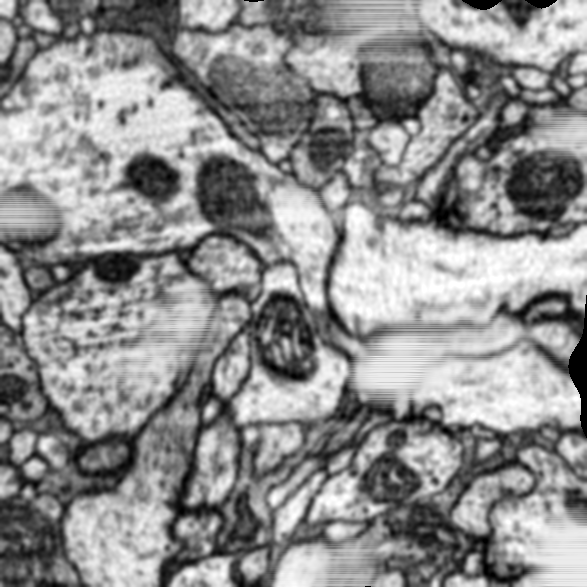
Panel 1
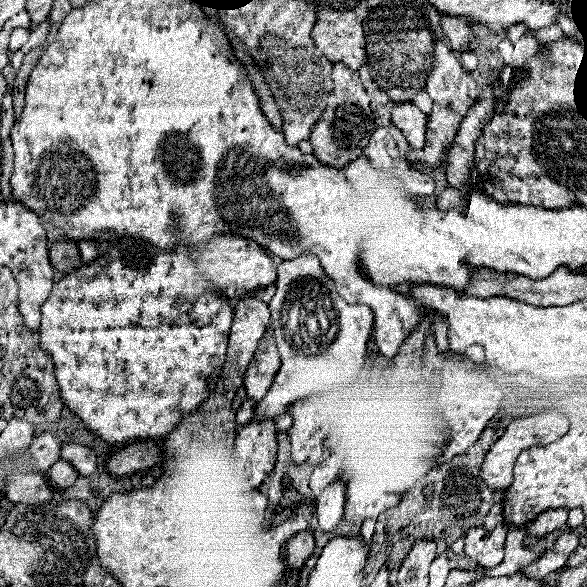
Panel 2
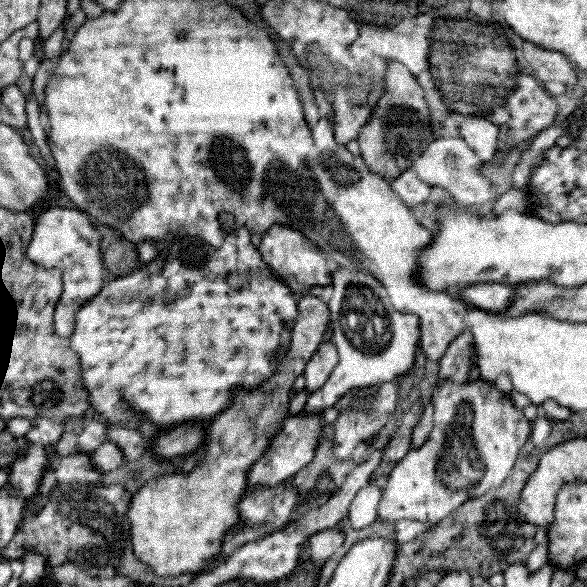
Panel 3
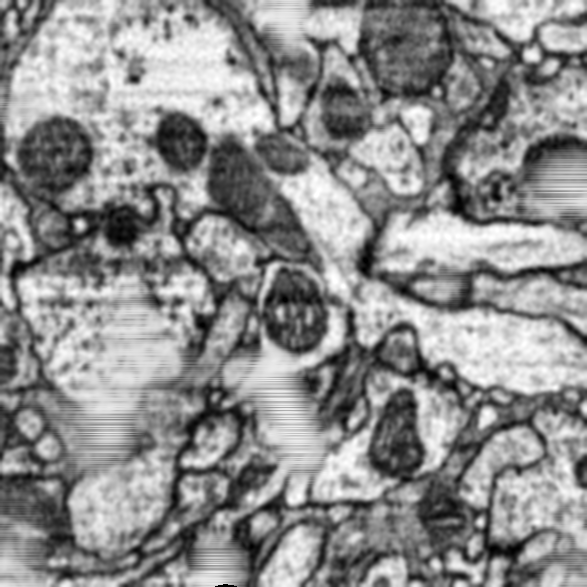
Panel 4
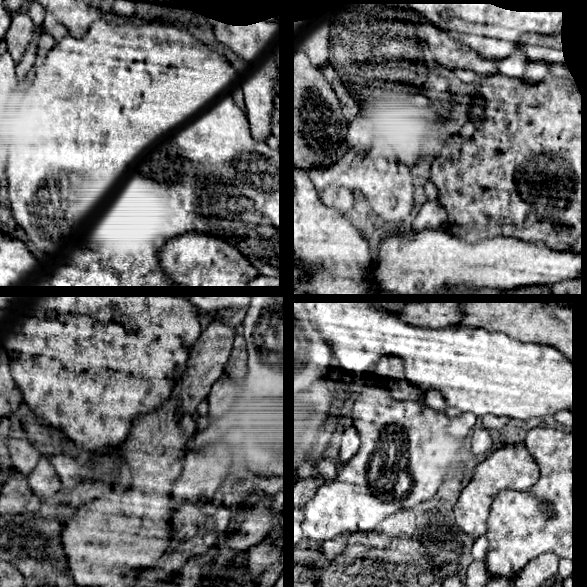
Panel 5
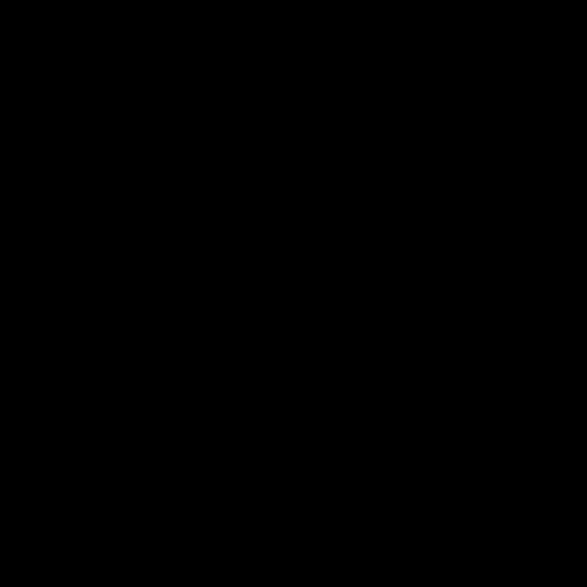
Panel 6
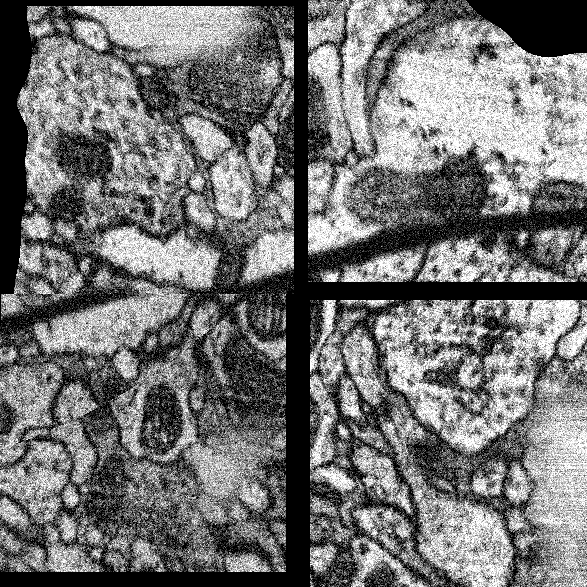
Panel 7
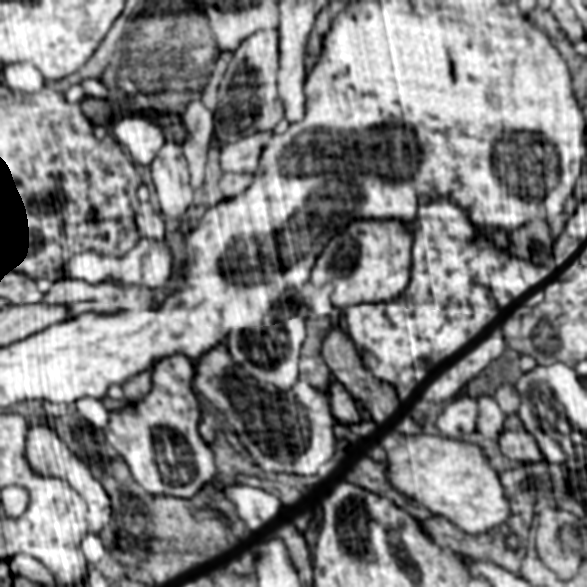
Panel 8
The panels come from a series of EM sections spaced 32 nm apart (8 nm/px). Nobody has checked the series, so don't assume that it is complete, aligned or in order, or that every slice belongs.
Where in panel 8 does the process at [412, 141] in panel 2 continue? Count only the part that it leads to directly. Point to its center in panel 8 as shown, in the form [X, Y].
[143, 138]

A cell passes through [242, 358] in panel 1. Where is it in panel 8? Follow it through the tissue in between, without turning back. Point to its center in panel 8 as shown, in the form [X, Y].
[341, 405]

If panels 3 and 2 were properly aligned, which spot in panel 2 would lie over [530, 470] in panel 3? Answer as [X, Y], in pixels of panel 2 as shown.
[494, 436]

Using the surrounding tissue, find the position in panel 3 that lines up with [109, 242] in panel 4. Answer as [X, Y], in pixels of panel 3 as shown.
[179, 266]

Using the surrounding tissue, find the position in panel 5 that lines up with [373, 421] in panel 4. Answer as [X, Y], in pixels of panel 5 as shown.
[366, 451]

